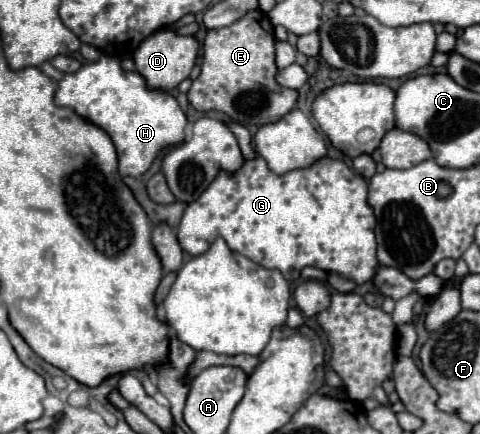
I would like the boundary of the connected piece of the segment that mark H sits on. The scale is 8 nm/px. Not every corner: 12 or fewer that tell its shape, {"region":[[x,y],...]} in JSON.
{"region":[[114,56],[58,80],[54,102],[102,128],[120,176],[184,140],[174,96]]}

